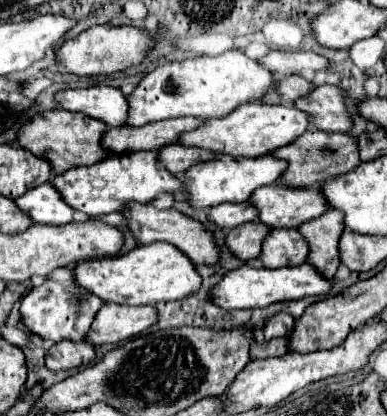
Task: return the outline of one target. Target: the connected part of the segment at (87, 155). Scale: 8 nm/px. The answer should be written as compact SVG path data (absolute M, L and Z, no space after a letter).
M56 108L40 112L34 118L26 120L16 134L16 142L20 148L30 150L34 156L50 162L54 174L62 174L74 166L86 166L106 158L108 152L100 146L100 138L104 132L106 132L104 122L98 122L96 118L78 112L66 112L62 108Z

